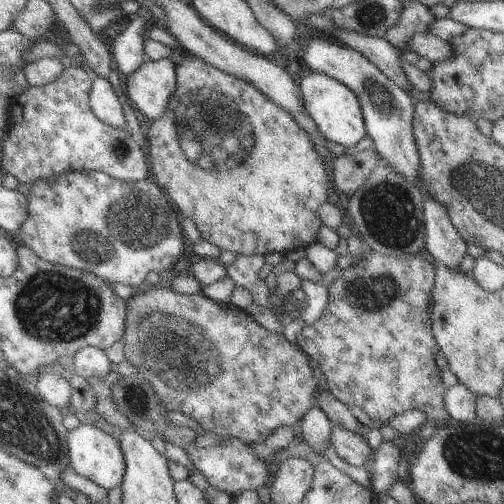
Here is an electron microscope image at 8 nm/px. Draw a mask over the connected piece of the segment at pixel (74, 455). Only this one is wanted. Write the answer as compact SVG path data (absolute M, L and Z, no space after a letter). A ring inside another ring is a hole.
M80 425L69 432L66 451L69 458L69 466L80 476L92 479L104 490L112 490L120 486L125 473L125 458L119 440L113 434L106 433L94 425Z

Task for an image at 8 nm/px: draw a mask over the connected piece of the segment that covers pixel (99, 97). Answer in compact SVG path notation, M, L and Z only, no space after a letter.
M97 77L91 87L89 99L94 114L113 127L125 128L124 110L108 79Z

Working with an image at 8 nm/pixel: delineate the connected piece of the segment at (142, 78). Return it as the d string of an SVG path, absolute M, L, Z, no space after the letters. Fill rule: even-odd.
M172 59L145 60L142 66L124 79L128 101L150 121L162 118L177 89L177 74Z

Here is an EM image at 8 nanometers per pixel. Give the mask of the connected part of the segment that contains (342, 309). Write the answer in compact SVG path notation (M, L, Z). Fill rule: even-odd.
M367 248L368 254L362 258L357 264L351 265L330 284L329 303L321 314L321 317L314 322L313 325L308 325L297 336L298 346L301 350L314 359L318 364L326 384L328 384L329 391L340 401L343 402L348 408L350 405L359 406L367 413L370 418L374 420L388 420L396 414L403 413L405 410L412 410L412 408L420 409L427 415L427 422L450 422L450 416L444 406L444 395L447 387L442 381L442 372L438 368L438 364L434 359L438 354L439 346L434 338L431 318L427 304L429 301L430 293L435 281L435 268L434 265L424 258L423 254L416 254L414 256L408 255L407 257L394 258Z

